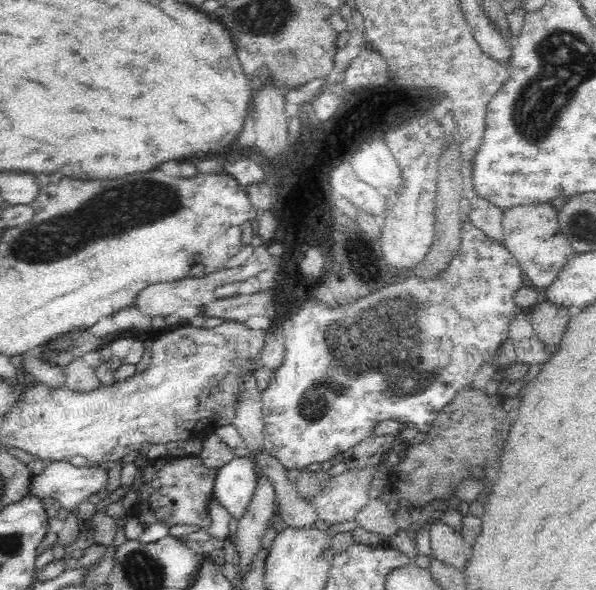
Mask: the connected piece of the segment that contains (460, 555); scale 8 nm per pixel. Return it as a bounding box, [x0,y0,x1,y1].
[427,520,471,570]

